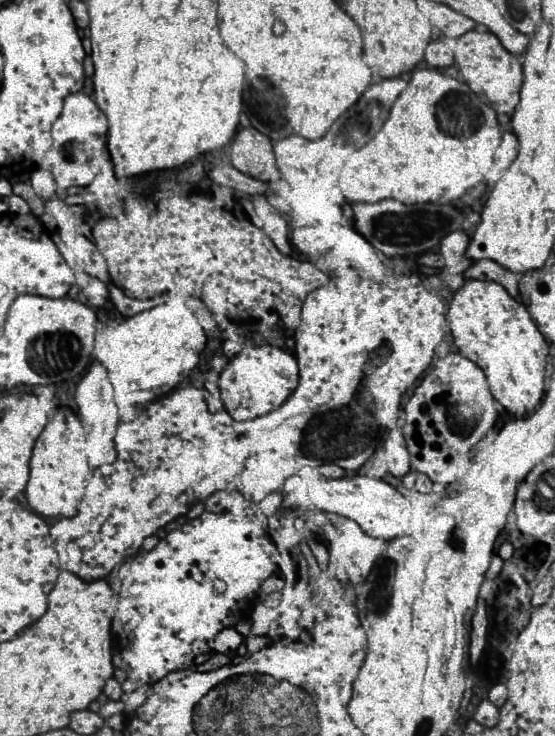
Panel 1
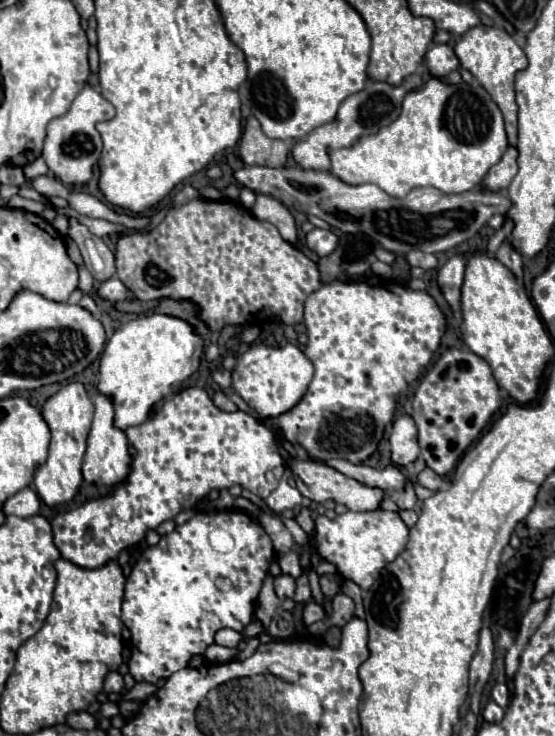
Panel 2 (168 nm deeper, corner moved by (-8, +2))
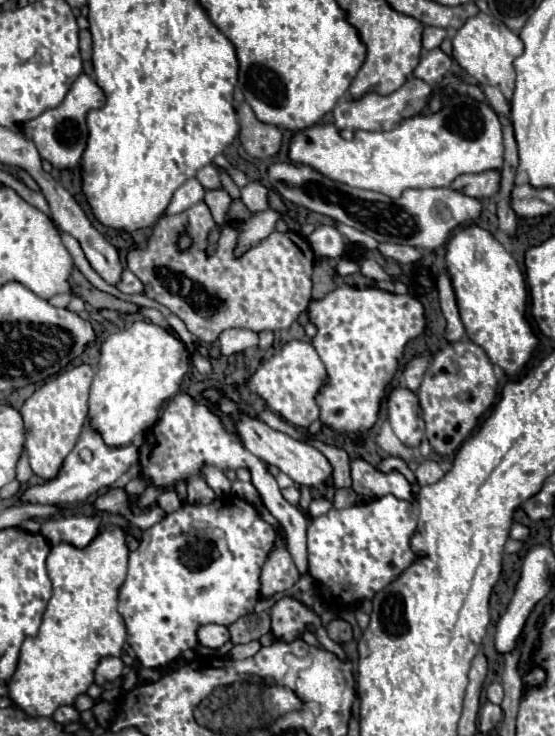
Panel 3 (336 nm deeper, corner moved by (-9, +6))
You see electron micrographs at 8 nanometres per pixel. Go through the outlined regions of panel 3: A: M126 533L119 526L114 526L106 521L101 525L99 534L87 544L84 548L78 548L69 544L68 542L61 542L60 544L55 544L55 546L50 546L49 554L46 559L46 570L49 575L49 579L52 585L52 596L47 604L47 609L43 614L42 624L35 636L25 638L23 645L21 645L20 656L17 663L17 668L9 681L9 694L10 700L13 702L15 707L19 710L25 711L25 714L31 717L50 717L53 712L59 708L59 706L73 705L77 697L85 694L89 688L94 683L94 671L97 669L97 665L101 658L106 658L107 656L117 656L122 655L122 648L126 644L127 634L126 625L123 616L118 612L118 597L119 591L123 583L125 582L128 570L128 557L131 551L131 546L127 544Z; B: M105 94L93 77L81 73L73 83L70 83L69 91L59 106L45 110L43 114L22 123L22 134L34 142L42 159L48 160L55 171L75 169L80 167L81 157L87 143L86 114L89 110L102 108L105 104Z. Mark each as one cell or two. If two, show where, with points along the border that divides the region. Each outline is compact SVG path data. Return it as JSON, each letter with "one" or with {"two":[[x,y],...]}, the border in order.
{"A":"one","B":"one"}

